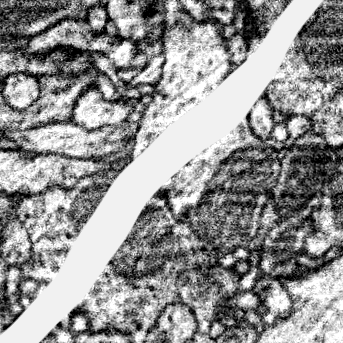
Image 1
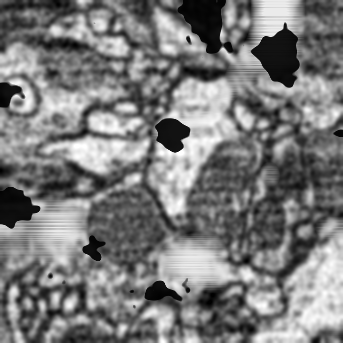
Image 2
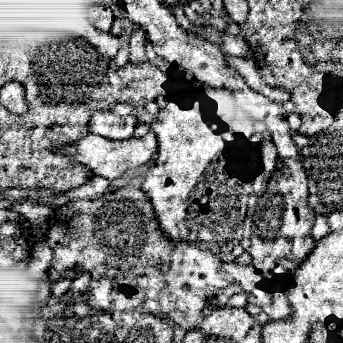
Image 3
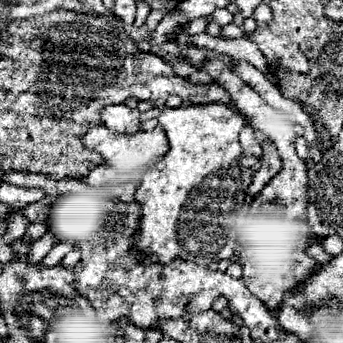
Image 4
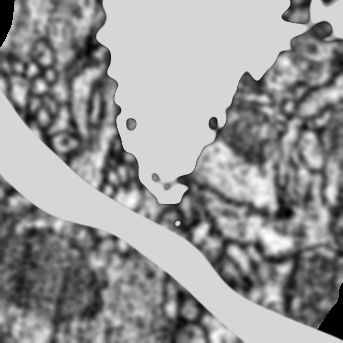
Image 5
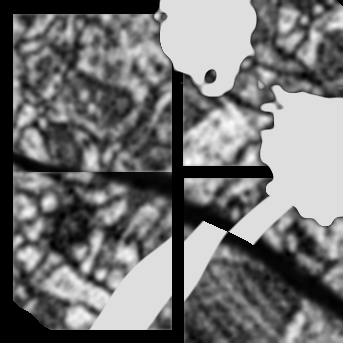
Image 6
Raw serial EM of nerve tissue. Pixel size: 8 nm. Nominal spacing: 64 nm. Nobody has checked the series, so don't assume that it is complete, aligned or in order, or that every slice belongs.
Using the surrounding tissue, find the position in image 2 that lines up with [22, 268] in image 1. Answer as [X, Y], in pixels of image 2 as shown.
[35, 279]

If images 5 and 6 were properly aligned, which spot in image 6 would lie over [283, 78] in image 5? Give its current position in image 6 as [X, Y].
[147, 55]

